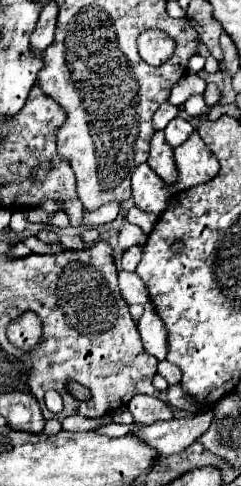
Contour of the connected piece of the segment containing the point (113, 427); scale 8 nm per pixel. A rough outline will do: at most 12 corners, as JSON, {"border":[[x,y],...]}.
{"border":[[115,422],[95,428],[99,434],[123,436],[129,434],[127,424]]}

